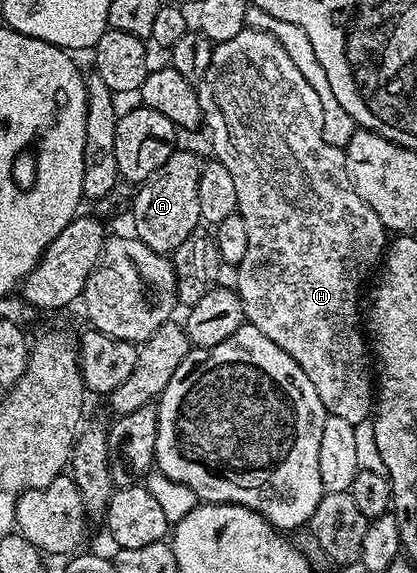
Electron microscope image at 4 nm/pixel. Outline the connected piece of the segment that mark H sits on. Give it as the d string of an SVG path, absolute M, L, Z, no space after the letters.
M246 28L242 32L238 32L238 36L234 36L231 40L217 42L213 45L212 63L210 68L206 68L198 93L203 125L208 126L208 134L212 137L212 150L216 153L213 154L215 161L225 165L227 171L230 172L231 179L234 180L238 215L246 224L246 256L243 256L240 264L235 267L234 289L242 300L247 325L258 328L258 332L262 332L262 336L270 336L270 340L274 340L274 344L278 344L278 348L282 348L282 352L289 354L298 364L298 368L302 368L302 372L306 372L306 376L310 376L310 384L314 384L314 389L318 392L318 400L322 400L322 404L328 409L328 413L333 419L341 418L342 421L348 422L349 427L369 421L374 410L374 370L370 365L370 346L362 333L361 323L358 321L358 311L362 306L362 291L365 289L370 275L379 267L384 257L386 231L382 220L378 220L378 216L374 216L370 204L366 204L366 200L362 200L362 196L358 196L348 171L347 153L341 147L326 144L326 136L322 136L322 100L318 100L318 92L314 92L314 88L310 88L306 76L302 76L302 72L298 72L294 60L290 60L286 48L282 48L282 44L278 44L278 40L274 36L261 30Z

